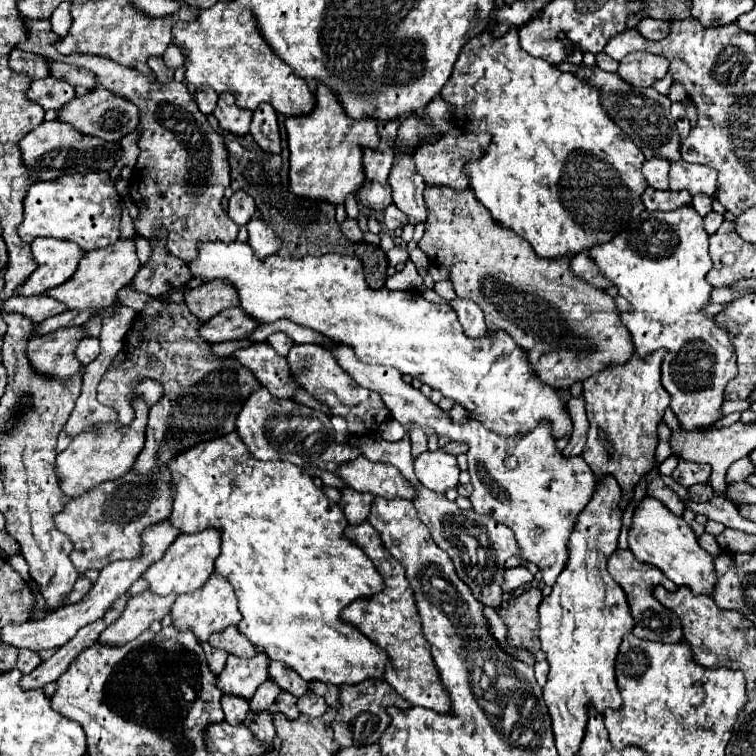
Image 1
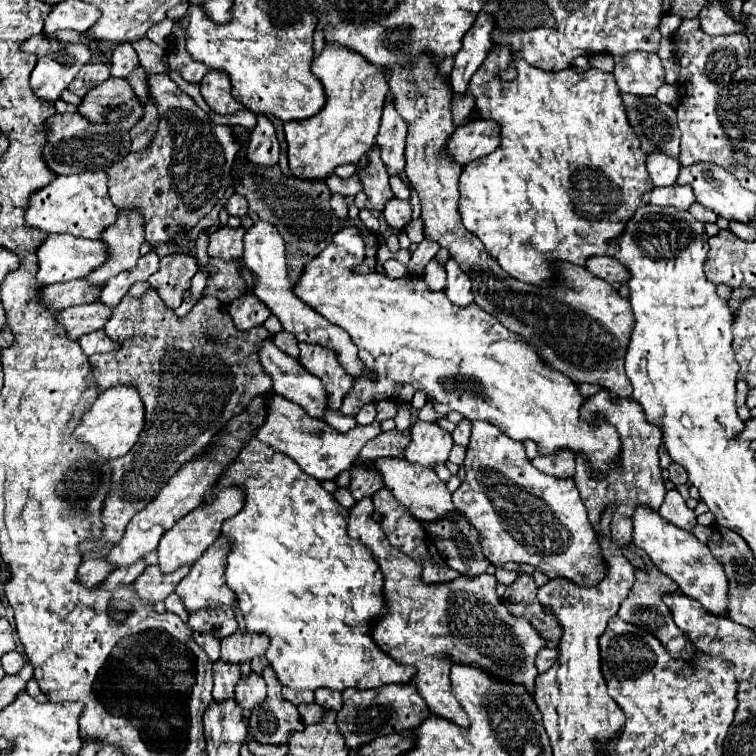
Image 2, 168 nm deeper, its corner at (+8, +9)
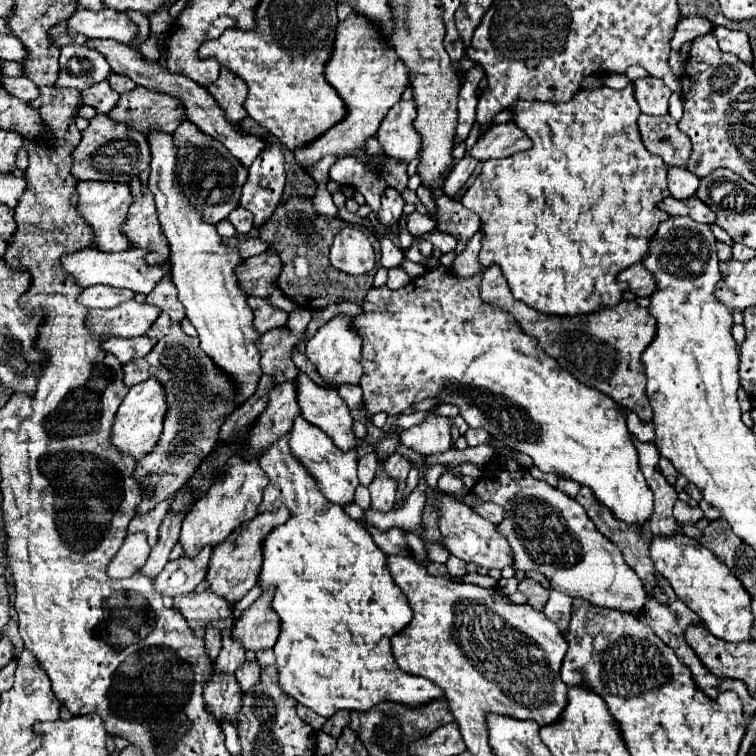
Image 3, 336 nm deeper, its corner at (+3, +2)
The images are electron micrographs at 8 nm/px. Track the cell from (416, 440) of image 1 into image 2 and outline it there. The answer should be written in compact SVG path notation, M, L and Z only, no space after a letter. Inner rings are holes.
M409 430L407 432L381 432L375 440L367 442L361 452L357 454L355 462L363 464L375 458L387 458L387 456L397 456L397 452L401 452L405 446L409 444Z

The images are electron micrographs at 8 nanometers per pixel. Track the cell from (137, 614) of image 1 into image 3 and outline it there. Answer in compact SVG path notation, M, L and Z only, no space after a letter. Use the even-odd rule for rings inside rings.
M204 547L194 559L180 557L176 561L168 561L162 573L154 579L154 591L168 597L192 593L196 585L206 577L210 553L212 553L212 547Z

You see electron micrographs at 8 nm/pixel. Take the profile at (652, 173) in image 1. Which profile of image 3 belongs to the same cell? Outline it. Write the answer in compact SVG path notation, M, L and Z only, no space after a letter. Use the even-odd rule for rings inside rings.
M668 167L668 189L670 189L670 195L676 199L692 197L694 191L698 189L698 181L700 179L688 169Z

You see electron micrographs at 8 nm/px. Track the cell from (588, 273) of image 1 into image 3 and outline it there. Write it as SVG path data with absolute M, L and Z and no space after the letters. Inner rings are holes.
M632 265L632 267L626 267L624 271L618 273L618 281L624 281L630 285L630 291L636 295L636 297L648 297L652 295L656 283L652 279L652 275L640 265Z

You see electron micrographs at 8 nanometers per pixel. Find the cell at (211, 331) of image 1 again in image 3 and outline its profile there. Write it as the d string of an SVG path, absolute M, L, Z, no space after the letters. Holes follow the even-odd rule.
M248 297L248 305L254 311L254 327L258 333L266 333L274 327L282 327L288 321L286 313L278 313L278 309L270 307L266 299Z

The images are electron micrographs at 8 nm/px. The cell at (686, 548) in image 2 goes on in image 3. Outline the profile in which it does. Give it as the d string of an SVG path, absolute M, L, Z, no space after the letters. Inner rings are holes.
M674 533L674 537L656 537L650 545L650 557L656 565L656 571L670 581L678 599L698 613L712 635L732 643L750 639L750 595L734 573L722 561L718 561L712 551L702 547L700 541L684 533Z

